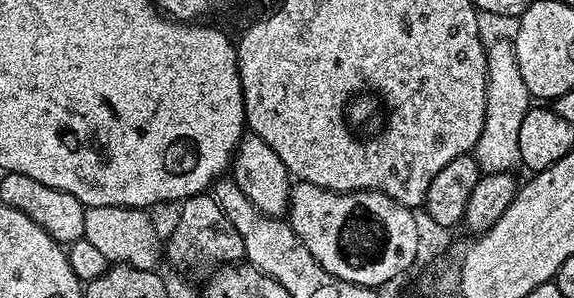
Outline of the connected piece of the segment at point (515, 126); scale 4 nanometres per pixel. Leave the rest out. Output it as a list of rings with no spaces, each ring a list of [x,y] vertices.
[[[490,40],[485,58],[489,68],[487,103],[483,115],[483,131],[475,150],[477,165],[482,173],[513,173],[521,165],[519,127],[523,127],[523,115],[527,115],[531,107],[531,98],[527,83],[523,83],[523,75],[519,75],[519,59],[515,59],[512,40]]]

